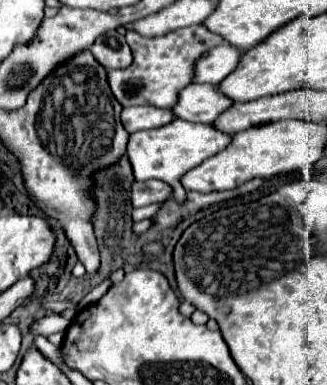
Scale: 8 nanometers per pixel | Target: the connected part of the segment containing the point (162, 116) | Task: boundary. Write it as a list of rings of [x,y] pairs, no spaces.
[[[132,106],[122,110],[122,124],[124,128],[132,134],[138,130],[150,130],[150,128],[160,128],[174,120],[172,110],[162,110],[154,106]]]

